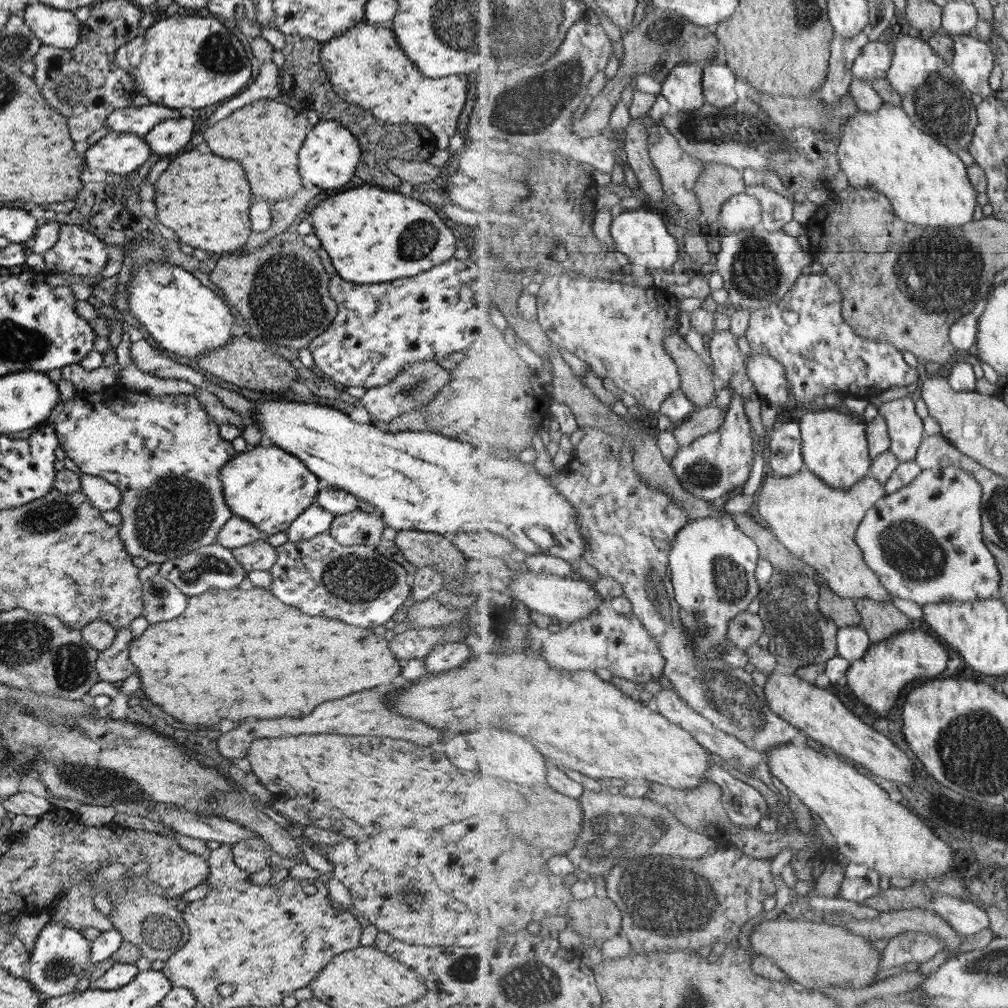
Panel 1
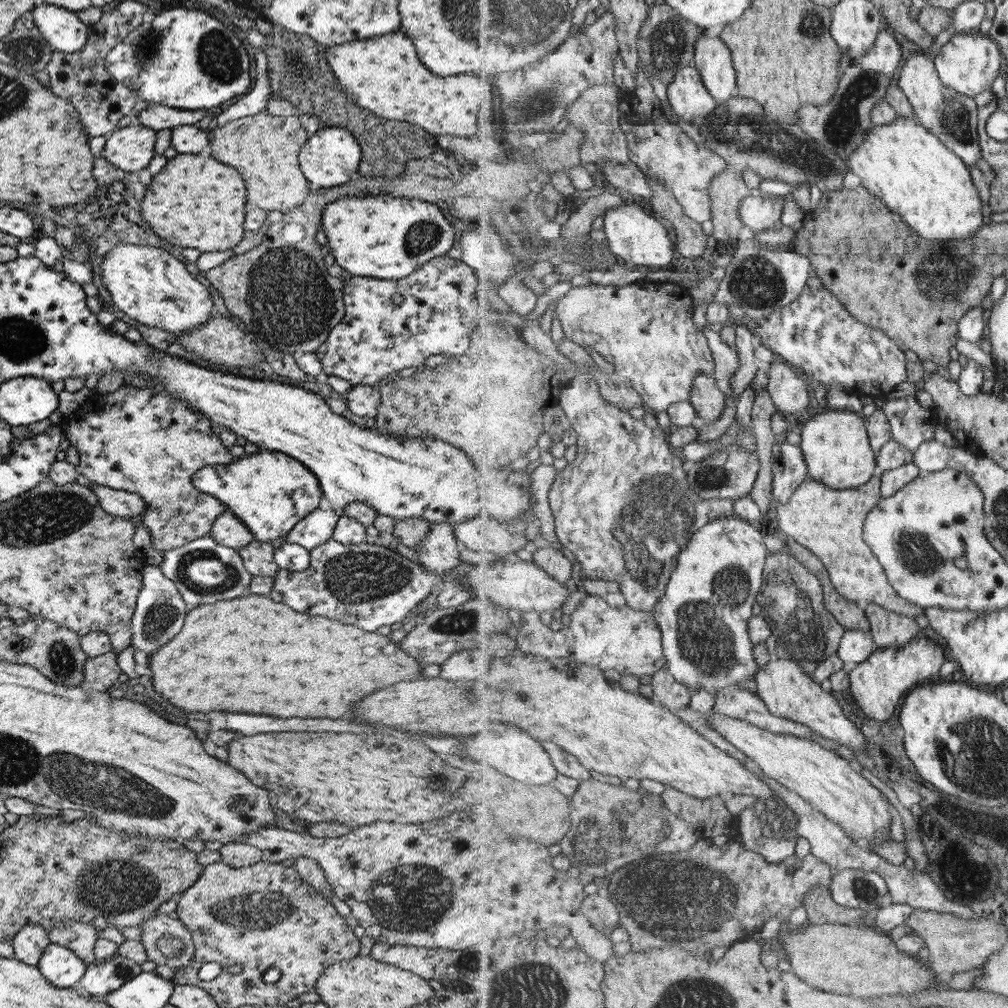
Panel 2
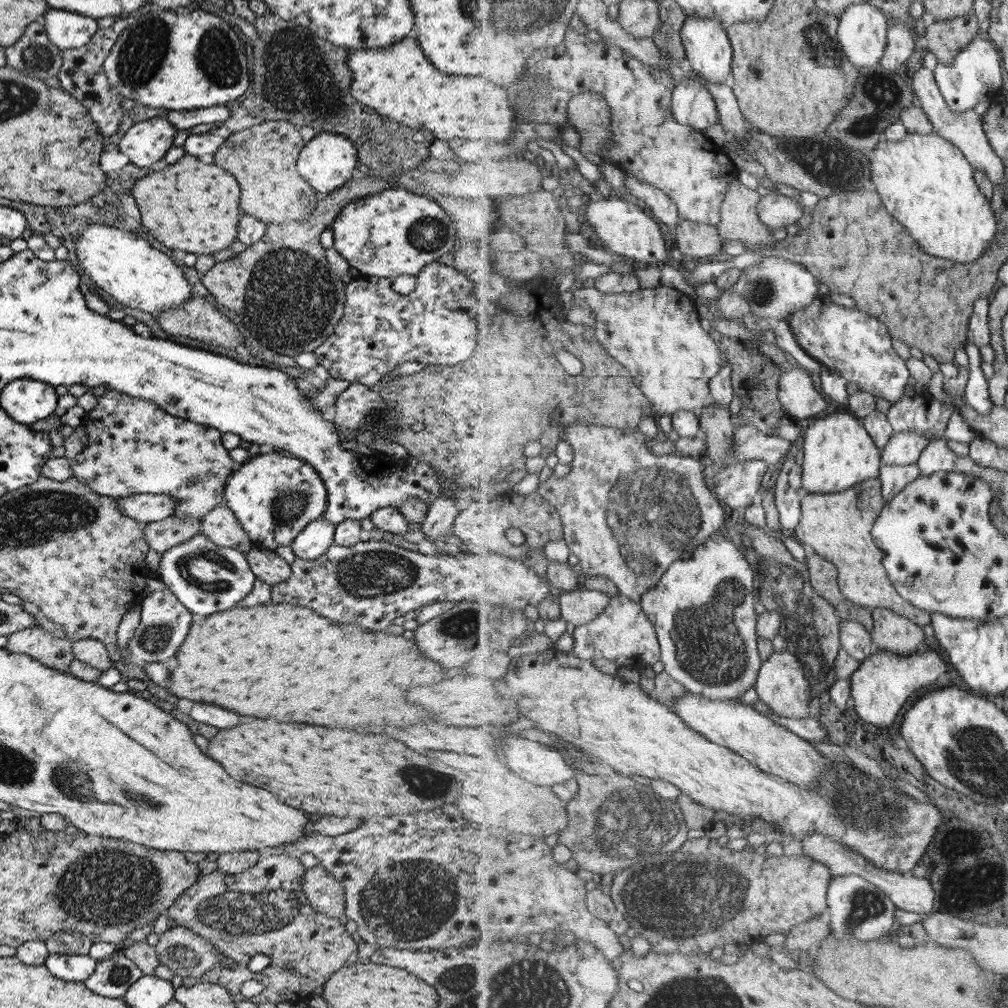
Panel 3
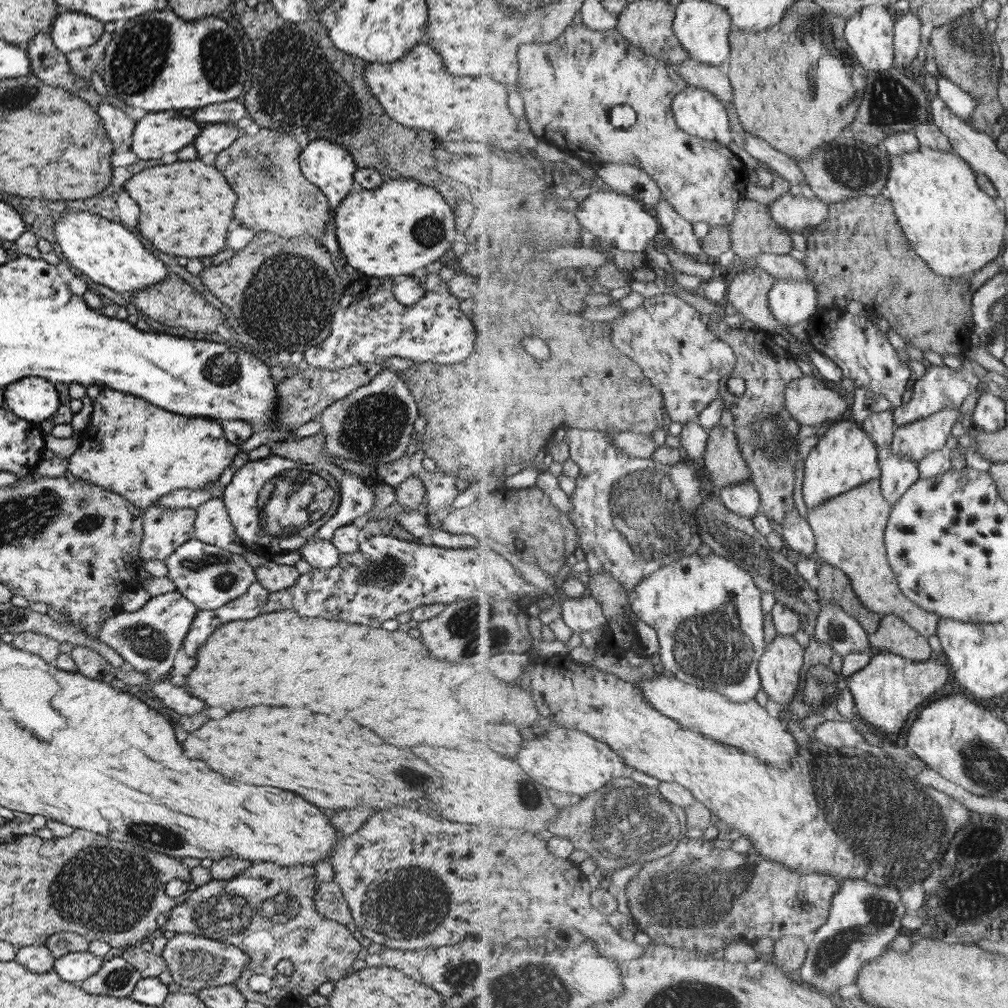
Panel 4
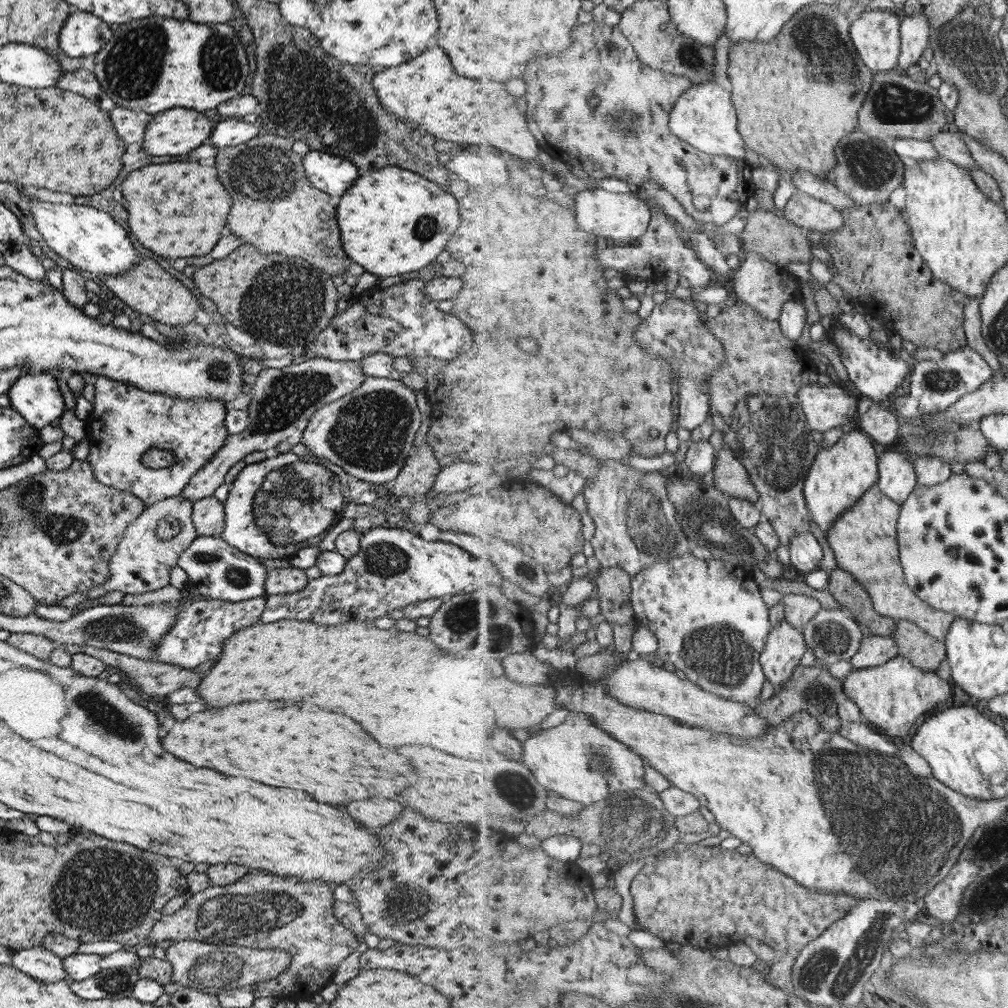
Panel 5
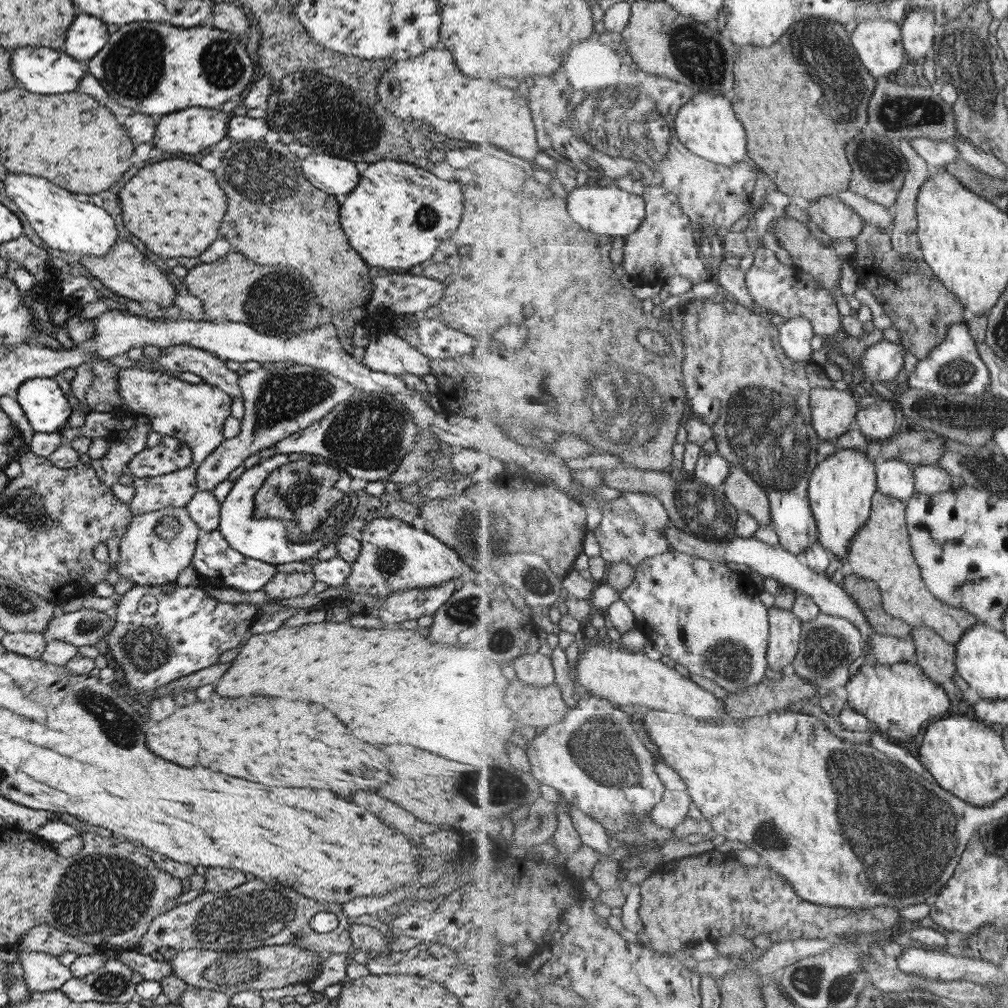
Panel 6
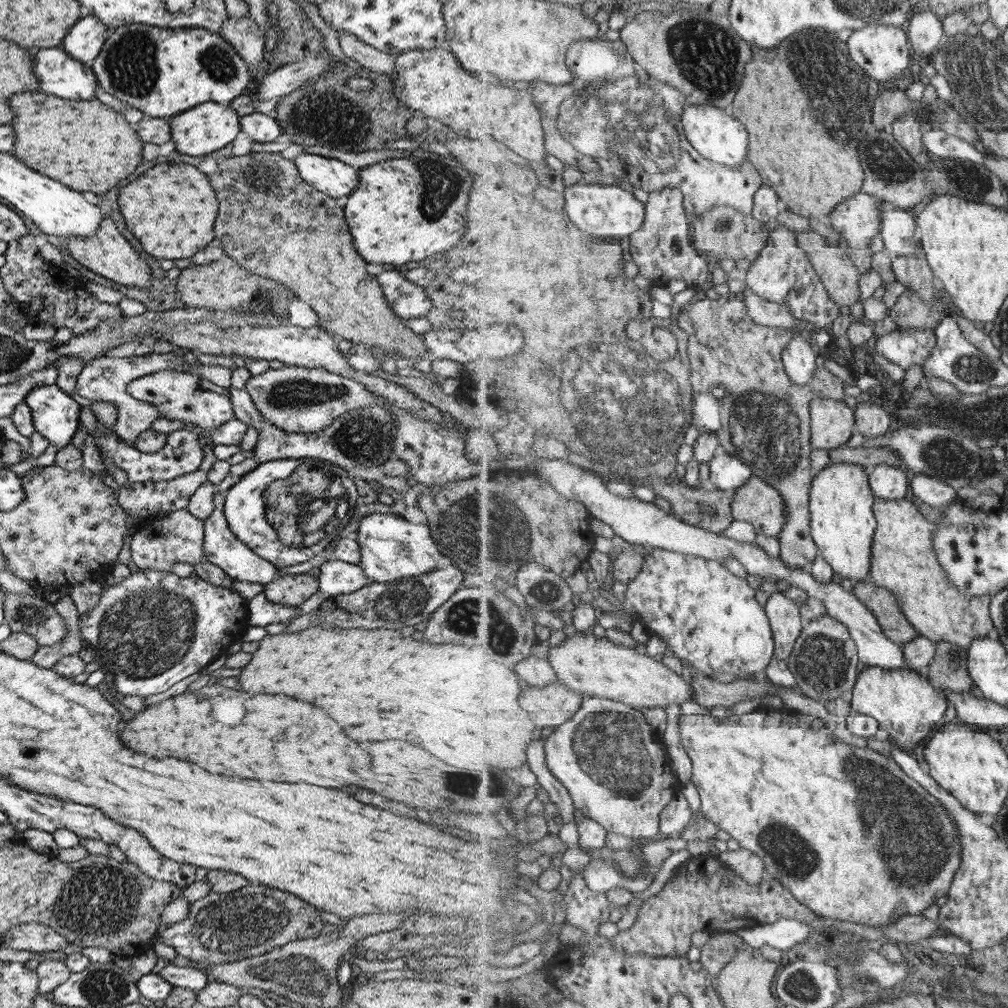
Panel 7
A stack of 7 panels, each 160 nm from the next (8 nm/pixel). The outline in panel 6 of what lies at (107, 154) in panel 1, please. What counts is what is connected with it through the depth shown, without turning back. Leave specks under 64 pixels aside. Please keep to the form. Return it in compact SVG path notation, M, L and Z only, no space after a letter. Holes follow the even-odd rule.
M192 106L172 112L160 117L155 125L152 138L156 150L163 152L183 152L183 154L197 154L201 150L212 148L219 140L226 136L227 121L230 114L225 114L219 108L201 108Z

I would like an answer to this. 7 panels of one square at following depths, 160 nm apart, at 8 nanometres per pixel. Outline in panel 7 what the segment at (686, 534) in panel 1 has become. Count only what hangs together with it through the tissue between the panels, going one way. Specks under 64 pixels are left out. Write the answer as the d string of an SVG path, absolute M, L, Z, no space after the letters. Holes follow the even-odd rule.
M650 548L642 571L628 583L626 598L653 632L678 658L687 660L706 674L733 674L741 679L745 674L765 672L773 660L776 644L766 608L755 600L757 587L751 578L733 574L723 563L691 554L661 548Z

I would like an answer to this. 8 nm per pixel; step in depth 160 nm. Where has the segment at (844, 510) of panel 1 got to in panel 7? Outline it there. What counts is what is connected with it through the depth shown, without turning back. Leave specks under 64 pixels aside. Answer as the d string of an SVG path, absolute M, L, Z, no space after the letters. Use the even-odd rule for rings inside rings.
M877 498L874 502L874 513L878 519L878 527L872 546L870 580L895 594L902 611L918 630L919 635L925 635L937 643L947 641L968 649L976 638L987 636L993 628L997 628L990 611L992 597L967 595L953 585L937 560L932 541L936 525L929 522L911 500Z

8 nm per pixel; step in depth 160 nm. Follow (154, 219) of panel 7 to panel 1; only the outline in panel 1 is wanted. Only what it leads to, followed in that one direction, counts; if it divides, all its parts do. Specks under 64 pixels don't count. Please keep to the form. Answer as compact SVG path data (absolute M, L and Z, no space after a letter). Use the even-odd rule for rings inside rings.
M191 150L175 158L155 184L155 218L191 248L234 252L249 236L249 186L237 162Z

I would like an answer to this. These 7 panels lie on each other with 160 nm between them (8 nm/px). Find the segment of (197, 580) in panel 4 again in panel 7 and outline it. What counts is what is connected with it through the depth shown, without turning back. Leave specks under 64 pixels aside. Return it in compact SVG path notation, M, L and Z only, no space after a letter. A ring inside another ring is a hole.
M219 492L213 494L212 513L209 518L204 520L202 544L204 559L218 566L229 578L233 578L233 582L239 586L247 583L268 584L277 576L277 569L270 562L259 558L257 554L251 552L247 546L233 536L222 513L224 497L225 495L221 496Z

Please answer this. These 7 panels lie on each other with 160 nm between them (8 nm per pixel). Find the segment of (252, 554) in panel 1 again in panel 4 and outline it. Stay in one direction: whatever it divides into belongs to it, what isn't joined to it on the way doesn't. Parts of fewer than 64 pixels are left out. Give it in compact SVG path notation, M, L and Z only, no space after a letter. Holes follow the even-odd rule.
M269 560L253 569L256 582L269 593L294 586L300 575L294 566L282 565Z

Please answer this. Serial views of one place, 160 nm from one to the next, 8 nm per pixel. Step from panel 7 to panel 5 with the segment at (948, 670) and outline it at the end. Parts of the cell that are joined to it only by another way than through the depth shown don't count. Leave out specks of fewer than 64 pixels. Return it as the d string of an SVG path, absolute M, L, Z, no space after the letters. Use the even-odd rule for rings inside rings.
M896 621L892 637L898 644L899 655L910 658L915 666L926 671L936 671L948 658L946 642L931 636L914 622Z

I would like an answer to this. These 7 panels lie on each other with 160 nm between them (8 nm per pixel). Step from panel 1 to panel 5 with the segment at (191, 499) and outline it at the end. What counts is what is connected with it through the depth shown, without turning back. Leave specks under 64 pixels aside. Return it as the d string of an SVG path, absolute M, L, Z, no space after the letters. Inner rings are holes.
M97 377L91 381L94 386L93 408L90 415L83 420L87 431L84 441L90 448L84 460L91 465L97 482L131 493L143 502L145 507L164 498L176 497L191 476L214 457L228 436L222 421L227 410L224 402L220 400L179 398L158 392L145 392L126 382L117 382L107 377ZM149 449L166 450L172 454L174 461L165 468L152 469L143 466L143 453Z

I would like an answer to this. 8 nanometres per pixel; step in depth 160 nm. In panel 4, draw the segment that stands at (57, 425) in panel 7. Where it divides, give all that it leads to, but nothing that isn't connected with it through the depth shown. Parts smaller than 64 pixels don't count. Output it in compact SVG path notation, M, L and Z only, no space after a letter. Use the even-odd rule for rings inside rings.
M20 378L4 386L3 406L17 418L38 424L51 418L60 405L55 387L43 378Z

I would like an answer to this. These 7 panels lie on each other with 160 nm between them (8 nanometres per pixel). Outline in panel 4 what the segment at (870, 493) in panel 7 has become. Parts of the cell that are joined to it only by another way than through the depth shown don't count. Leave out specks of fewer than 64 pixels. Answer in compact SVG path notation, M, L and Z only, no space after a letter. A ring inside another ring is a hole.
M852 419L827 426L825 436L810 450L804 464L802 494L807 508L822 505L830 498L881 478L882 467L877 456L877 447L866 430Z

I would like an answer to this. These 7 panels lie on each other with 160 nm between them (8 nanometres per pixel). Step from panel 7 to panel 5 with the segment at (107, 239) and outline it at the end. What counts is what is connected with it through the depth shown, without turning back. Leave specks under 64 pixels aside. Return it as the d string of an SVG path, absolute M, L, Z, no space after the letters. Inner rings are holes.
M142 257L126 272L116 274L116 276L104 276L101 280L111 290L111 293L130 309L148 316L153 322L159 322L169 327L179 327L191 323L195 319L193 315L202 310L197 298L185 285L171 277L161 265L148 257Z

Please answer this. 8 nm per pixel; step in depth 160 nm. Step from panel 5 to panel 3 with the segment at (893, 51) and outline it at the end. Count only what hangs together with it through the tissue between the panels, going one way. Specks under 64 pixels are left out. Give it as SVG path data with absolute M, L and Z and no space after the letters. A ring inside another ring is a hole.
M871 2L848 6L847 10L839 17L838 40L851 62L859 69L879 66L880 58L883 58L886 51L888 28L893 23L892 19Z

